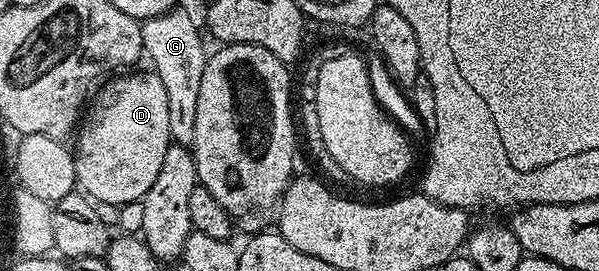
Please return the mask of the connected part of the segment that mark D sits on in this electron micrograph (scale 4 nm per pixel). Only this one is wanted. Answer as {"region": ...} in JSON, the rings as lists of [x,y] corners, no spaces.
{"region":[[[155,71],[136,72],[113,76],[100,86],[74,137],[76,184],[101,206],[119,207],[144,198],[162,171],[162,159],[172,141],[162,79]]]}

